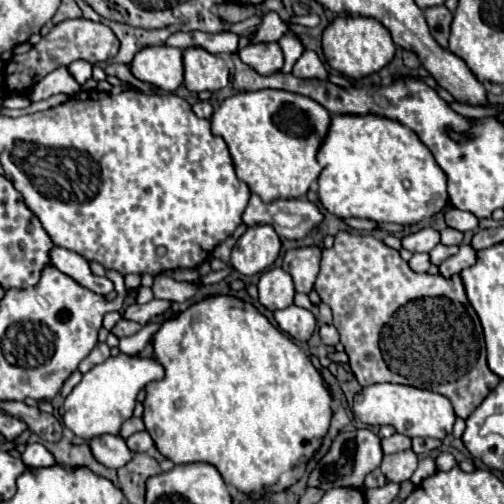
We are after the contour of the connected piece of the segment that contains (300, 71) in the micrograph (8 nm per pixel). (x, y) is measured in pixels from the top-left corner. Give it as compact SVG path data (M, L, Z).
M306 49L302 53L302 57L296 61L296 65L292 69L292 75L300 77L300 79L322 79L322 81L328 79L328 71L326 71L324 63L310 49Z

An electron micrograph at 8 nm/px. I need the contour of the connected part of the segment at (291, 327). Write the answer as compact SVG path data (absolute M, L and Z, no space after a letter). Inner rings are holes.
M290 305L286 309L274 311L274 319L284 333L296 341L308 341L316 329L316 319L308 309Z

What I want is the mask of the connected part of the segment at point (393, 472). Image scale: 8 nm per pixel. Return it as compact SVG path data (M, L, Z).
M406 449L406 451L394 453L394 455L384 455L380 469L382 469L382 473L386 475L388 481L402 483L402 481L410 479L416 465L418 465L416 453L412 449Z

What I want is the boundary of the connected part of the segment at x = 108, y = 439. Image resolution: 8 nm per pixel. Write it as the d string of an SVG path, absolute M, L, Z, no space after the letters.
M104 435L104 437L96 437L96 441L86 441L86 443L92 449L94 459L106 467L122 467L132 457L124 439L118 435Z

